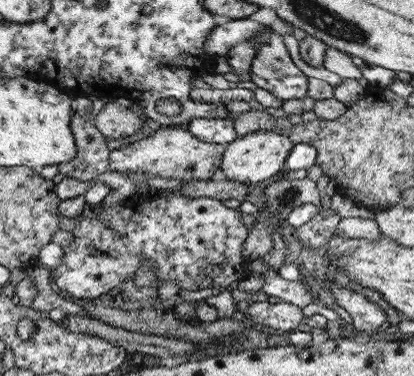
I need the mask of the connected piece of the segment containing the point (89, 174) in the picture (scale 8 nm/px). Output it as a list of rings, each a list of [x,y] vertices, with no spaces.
[[[73,109],[69,126],[74,138],[76,153],[72,159],[57,164],[58,173],[64,178],[76,180],[96,179],[108,170],[108,154],[106,137],[93,125],[92,120],[85,122],[78,119],[79,115]]]

